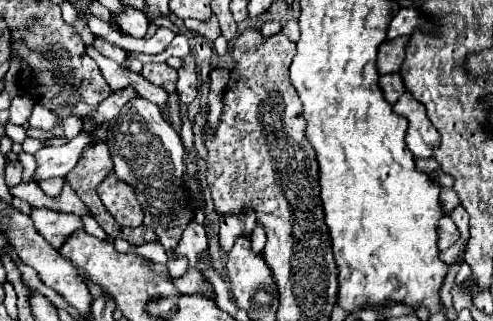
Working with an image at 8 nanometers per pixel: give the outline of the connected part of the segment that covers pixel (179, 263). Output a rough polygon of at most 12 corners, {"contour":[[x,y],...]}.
{"contour":[[187,259],[169,260],[170,276],[180,277],[188,270]]}

